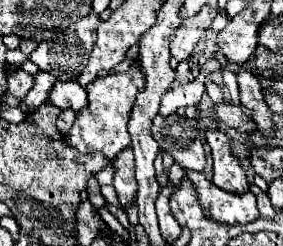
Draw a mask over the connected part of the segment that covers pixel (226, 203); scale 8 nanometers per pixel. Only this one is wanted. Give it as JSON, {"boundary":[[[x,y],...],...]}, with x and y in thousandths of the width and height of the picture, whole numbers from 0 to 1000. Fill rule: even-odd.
{"boundary":[[[654,687],[654,711],[682,736],[717,858],[760,898],[781,898],[802,915],[866,915],[915,890],[901,793],[887,776],[873,776],[866,793],[816,793],[788,768],[767,768],[703,695]]]}

